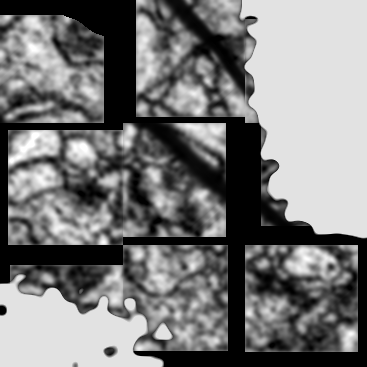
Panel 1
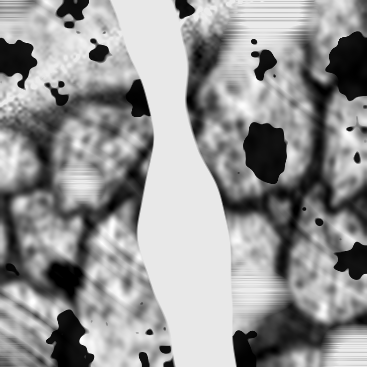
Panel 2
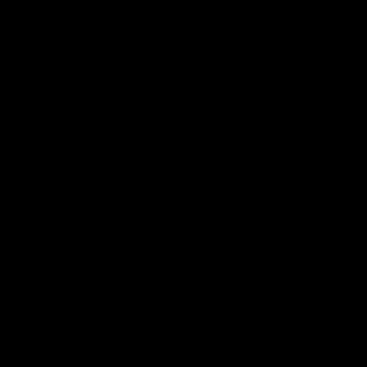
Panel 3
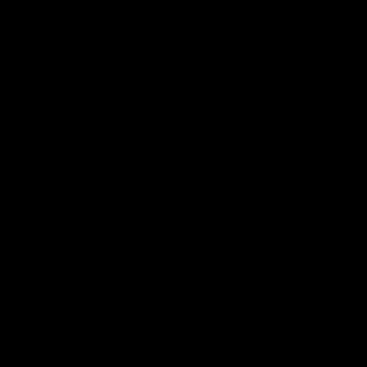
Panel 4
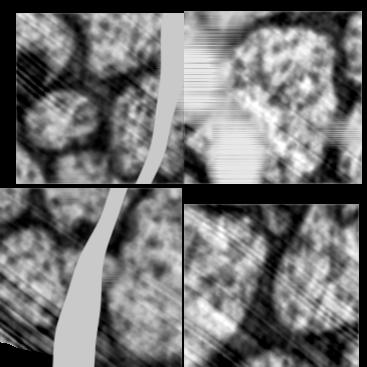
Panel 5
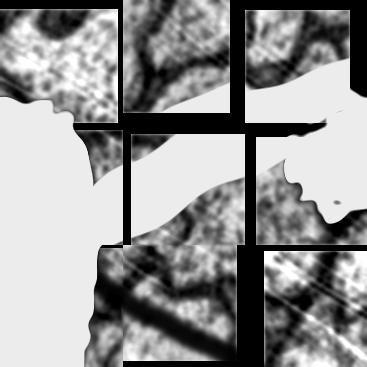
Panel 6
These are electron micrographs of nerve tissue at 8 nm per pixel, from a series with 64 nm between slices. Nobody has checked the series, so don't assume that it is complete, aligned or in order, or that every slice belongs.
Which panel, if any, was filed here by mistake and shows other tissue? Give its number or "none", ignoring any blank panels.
1

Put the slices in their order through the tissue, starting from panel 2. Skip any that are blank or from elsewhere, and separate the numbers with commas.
2, 6, 5

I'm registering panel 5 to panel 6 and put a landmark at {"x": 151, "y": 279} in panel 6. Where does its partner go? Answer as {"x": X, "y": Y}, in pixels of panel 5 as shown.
{"x": 184, "y": 179}

